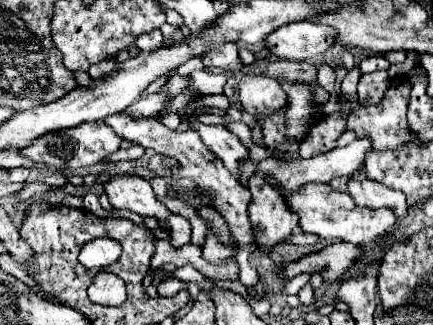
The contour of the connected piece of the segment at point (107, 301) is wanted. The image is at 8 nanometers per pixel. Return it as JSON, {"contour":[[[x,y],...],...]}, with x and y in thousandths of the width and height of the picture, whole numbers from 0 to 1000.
{"contour":[[[229,834],[215,855],[201,892],[206,920],[229,938],[279,938],[289,926],[289,871],[279,852],[247,840],[247,834]]]}

